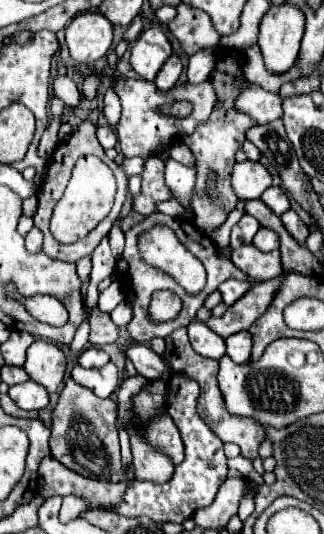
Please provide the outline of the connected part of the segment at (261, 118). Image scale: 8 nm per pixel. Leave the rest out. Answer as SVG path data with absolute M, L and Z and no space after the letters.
M255 83L249 85L249 89L245 89L239 95L235 105L243 113L251 115L259 125L271 123L271 121L275 121L275 119L279 119L283 115L283 111L281 111L281 97L261 89Z

